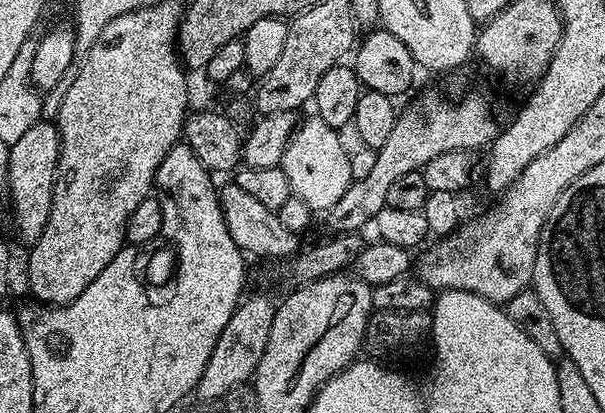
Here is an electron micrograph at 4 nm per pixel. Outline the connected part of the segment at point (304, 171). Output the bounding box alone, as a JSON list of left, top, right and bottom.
[282,119,353,210]

